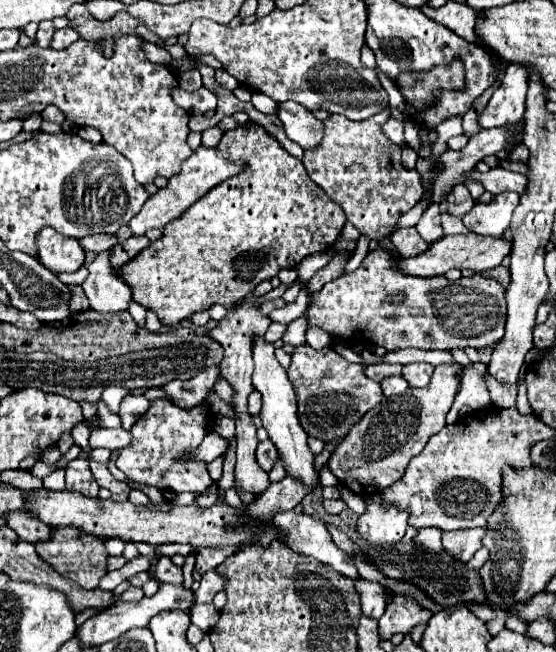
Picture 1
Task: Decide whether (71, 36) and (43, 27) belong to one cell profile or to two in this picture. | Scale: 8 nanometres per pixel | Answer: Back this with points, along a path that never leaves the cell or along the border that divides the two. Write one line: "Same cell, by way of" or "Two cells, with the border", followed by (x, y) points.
Two cells, with the border (50, 47), (54, 32), (57, 30)

